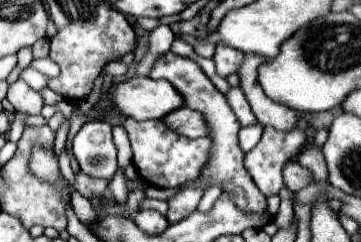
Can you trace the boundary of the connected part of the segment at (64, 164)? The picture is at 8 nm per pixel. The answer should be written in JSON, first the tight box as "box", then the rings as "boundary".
{"box":[59,147,75,185],"boundary":[[[67,147],[63,150],[63,154],[59,156],[59,167],[64,178],[66,178],[71,185],[74,185],[75,175],[71,168],[71,159]]]}

